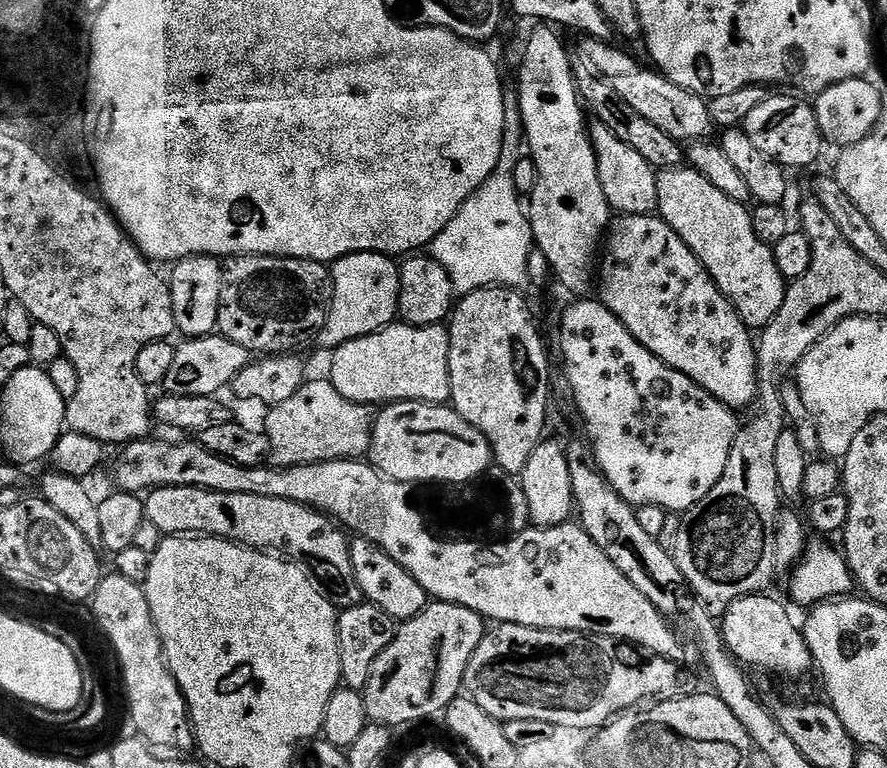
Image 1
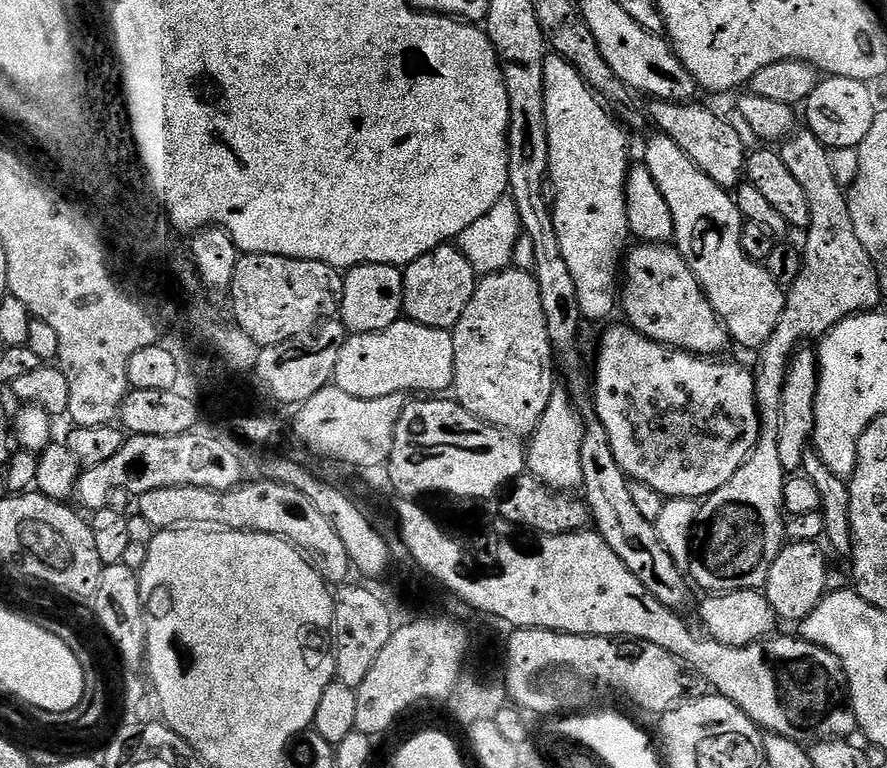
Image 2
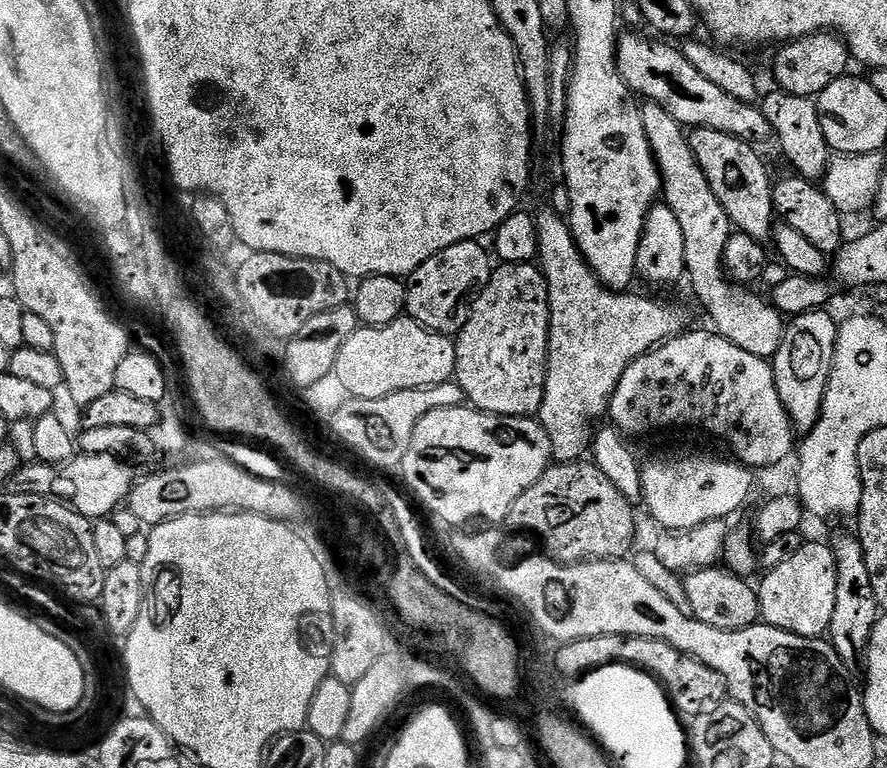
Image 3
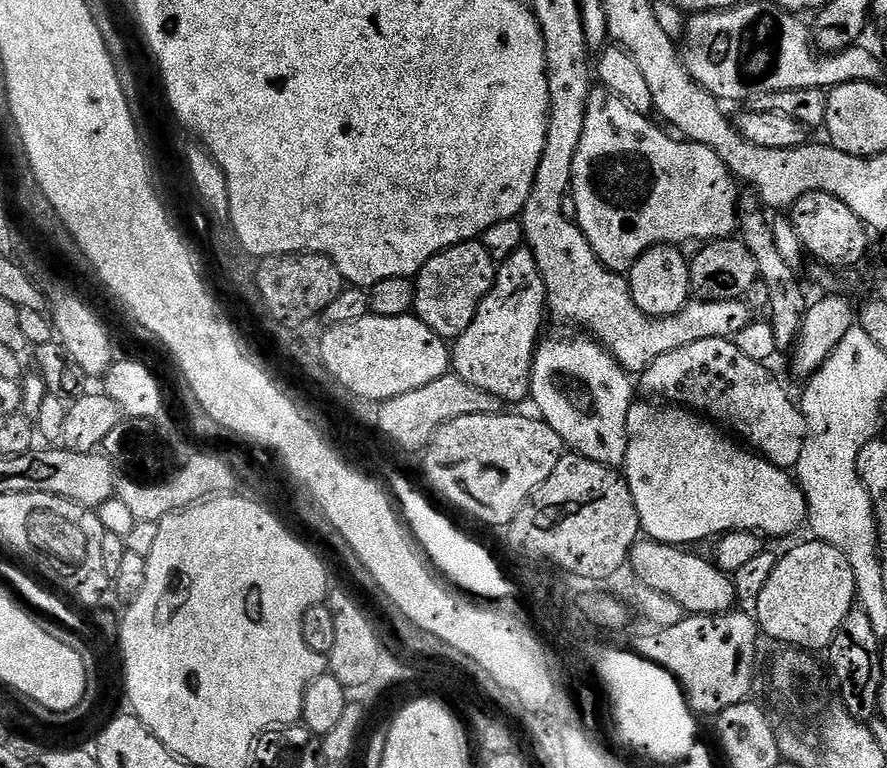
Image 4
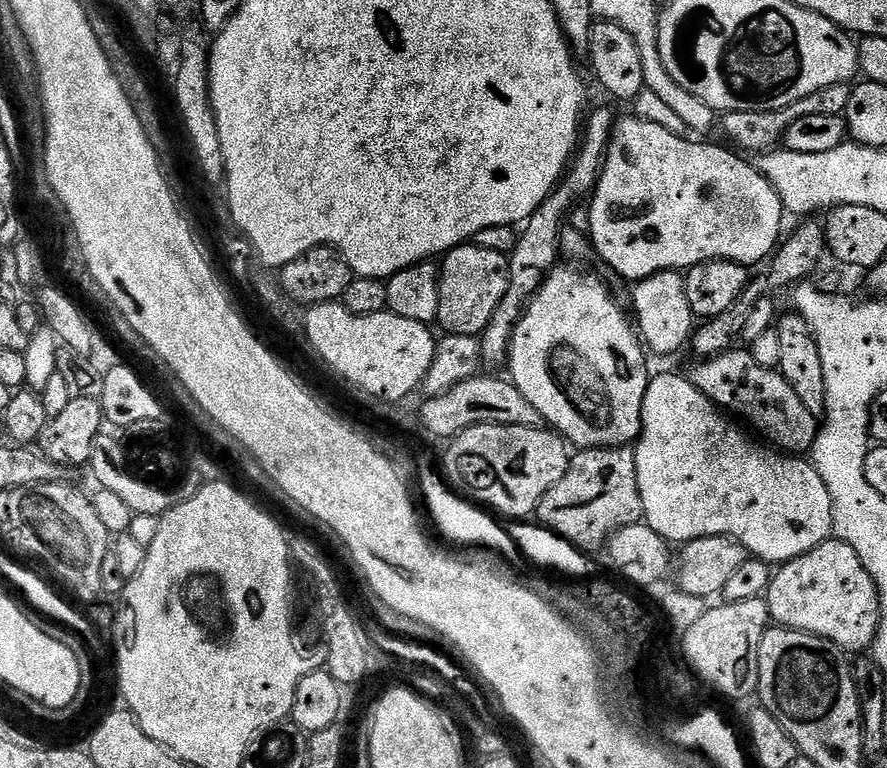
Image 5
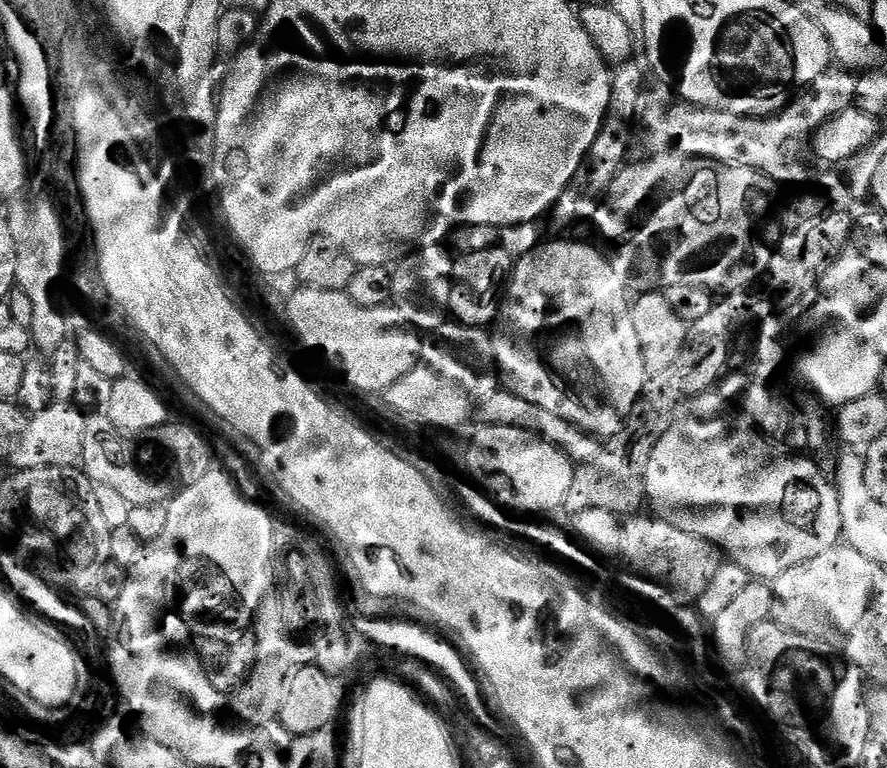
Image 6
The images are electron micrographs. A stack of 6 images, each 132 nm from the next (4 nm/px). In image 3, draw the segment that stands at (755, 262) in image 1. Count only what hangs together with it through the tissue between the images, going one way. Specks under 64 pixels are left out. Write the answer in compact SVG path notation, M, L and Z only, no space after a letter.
M648 102L640 108L642 126L646 130L646 138L650 142L652 156L656 159L656 169L660 172L660 183L662 185L662 200L670 210L674 210L674 218L678 218L678 223L682 226L682 238L686 238L686 262L684 270L687 283L692 283L692 292L700 299L702 307L708 311L708 316L712 319L711 327L717 336L726 338L734 342L746 354L754 354L758 358L771 361L776 355L778 346L782 346L782 334L786 327L785 317L780 315L780 311L767 299L764 300L758 293L752 292L751 287L742 284L733 284L728 279L724 271L724 251L728 237L732 235L734 229L728 220L726 210L722 210L722 202L714 198L714 190L710 190L710 182L706 182L706 174L698 166L694 154L688 145L685 125L680 124L662 106Z

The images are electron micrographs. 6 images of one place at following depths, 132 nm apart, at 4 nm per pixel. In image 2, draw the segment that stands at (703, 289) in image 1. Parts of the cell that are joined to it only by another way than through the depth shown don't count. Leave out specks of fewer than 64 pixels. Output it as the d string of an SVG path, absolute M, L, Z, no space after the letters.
M637 243L627 253L622 264L622 291L618 304L633 332L654 342L691 352L701 358L719 357L719 352L730 348L726 326L718 318L714 306L706 298L698 278L674 246Z

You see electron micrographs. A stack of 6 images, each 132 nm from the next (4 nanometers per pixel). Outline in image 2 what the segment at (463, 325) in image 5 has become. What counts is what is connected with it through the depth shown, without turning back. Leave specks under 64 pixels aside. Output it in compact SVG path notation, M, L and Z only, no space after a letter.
M449 242L422 254L403 269L404 316L415 324L451 330L456 327L462 310L474 298L478 273L455 243Z

